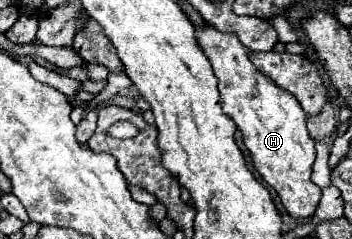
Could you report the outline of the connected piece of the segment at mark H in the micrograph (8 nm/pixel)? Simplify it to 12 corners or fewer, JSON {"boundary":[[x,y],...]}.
{"boundary":[[206,24],[222,108],[292,218],[314,216],[316,142],[290,92]]}

